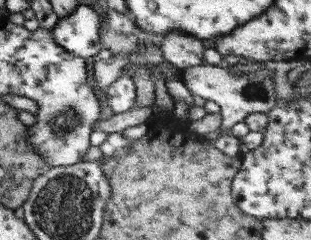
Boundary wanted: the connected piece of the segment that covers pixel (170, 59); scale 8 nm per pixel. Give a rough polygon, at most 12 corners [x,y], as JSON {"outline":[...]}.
{"outline":[[170,31],[157,41],[175,68],[202,65],[200,39]]}

